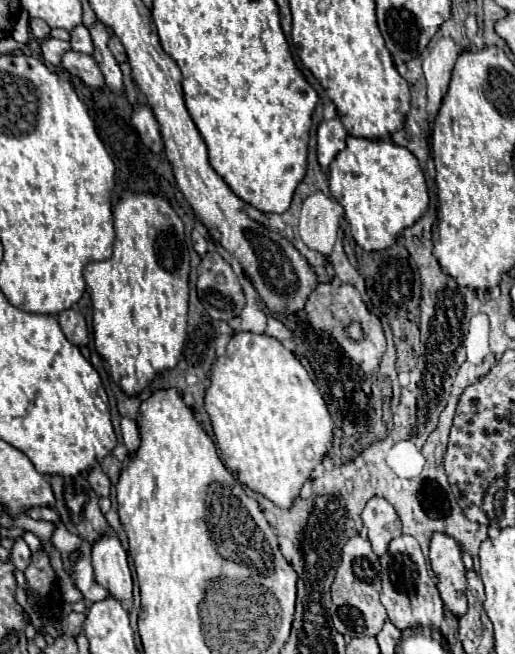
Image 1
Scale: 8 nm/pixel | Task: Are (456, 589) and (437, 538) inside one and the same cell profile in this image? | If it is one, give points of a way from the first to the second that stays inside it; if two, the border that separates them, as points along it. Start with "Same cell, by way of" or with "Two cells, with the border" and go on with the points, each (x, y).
Same cell, by way of (446, 565)

